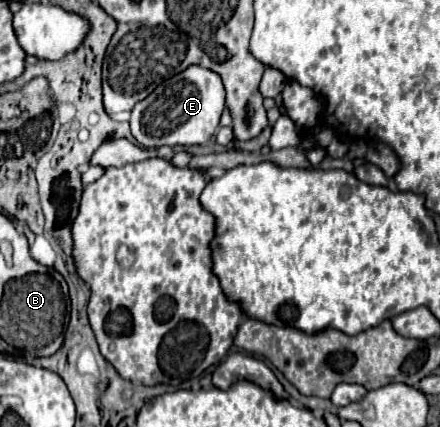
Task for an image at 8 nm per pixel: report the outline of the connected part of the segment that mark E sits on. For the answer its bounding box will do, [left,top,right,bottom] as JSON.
[130,66,224,148]

